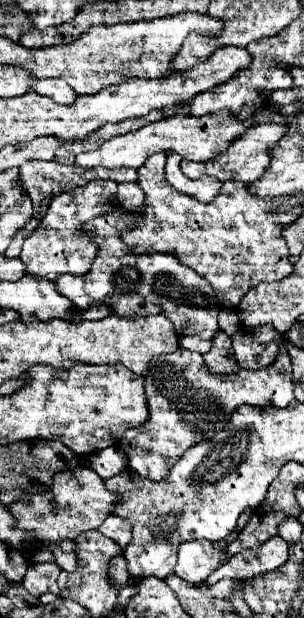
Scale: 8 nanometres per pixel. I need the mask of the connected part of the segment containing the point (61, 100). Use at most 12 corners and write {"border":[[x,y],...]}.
{"border":[[61,78],[32,80],[32,90],[58,104],[76,100]]}

